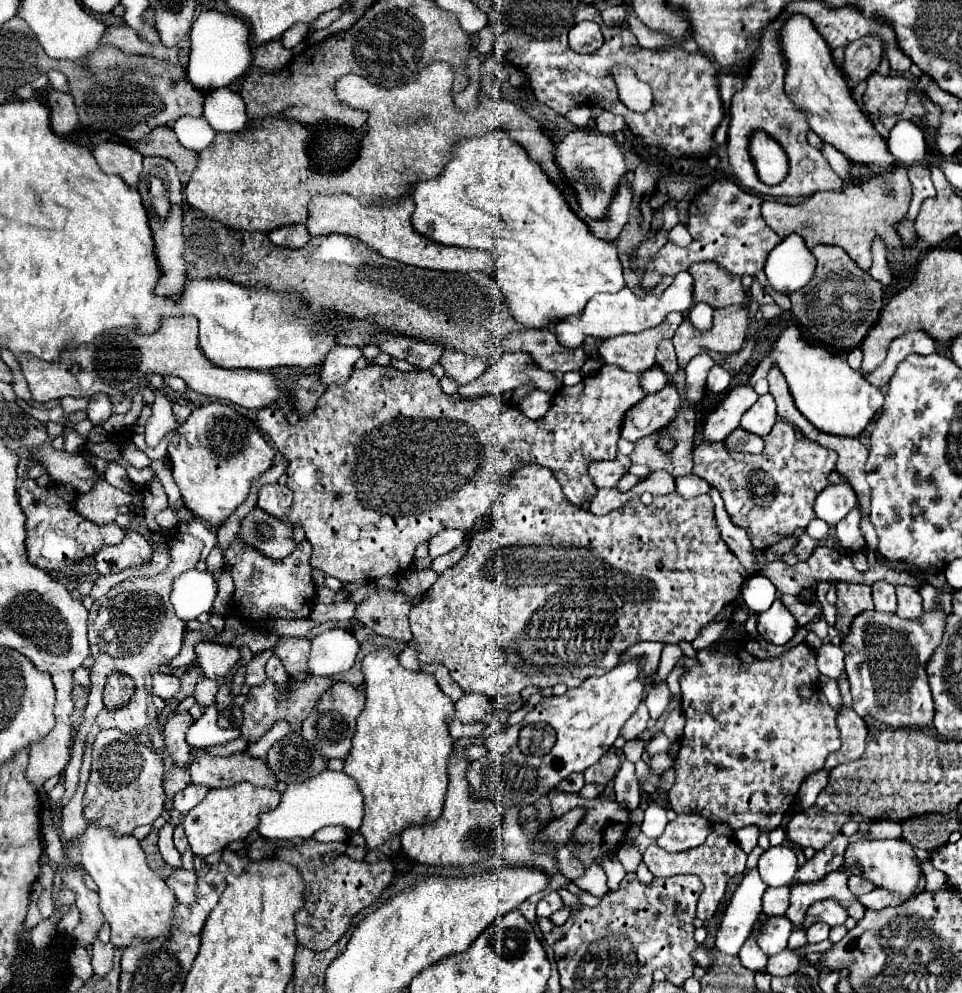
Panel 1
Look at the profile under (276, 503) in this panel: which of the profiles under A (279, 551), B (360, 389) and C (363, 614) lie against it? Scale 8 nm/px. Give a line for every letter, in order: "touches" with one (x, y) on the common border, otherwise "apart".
A: touches (268, 513)
B: touches (291, 502)
C: apart

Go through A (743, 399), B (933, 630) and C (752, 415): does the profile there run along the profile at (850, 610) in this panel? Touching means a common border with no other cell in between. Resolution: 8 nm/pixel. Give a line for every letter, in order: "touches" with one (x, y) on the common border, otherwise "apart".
A: apart
B: touches (857, 616)
C: apart

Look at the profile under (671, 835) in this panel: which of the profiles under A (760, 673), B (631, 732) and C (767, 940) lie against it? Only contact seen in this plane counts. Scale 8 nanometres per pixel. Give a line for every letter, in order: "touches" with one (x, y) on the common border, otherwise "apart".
A: touches (697, 814)
B: apart
C: apart

